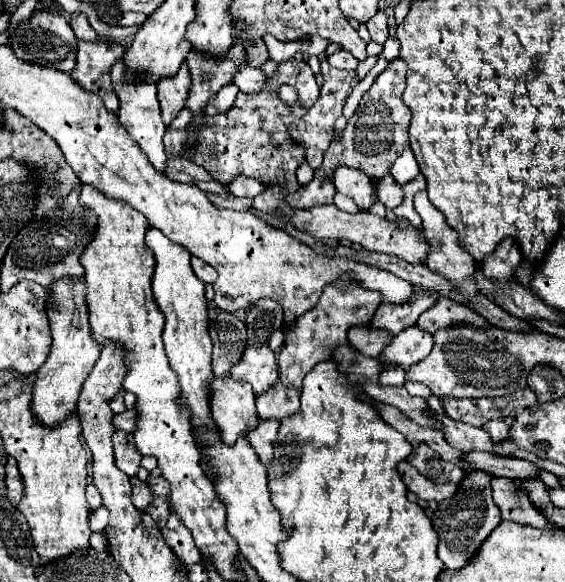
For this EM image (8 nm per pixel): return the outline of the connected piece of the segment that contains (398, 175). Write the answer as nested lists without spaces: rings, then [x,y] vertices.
[[[409,147],[395,159],[395,163],[391,165],[389,173],[393,175],[393,179],[399,185],[405,185],[405,183],[409,183],[411,179],[415,179],[419,175],[419,165],[417,165],[415,155],[413,155],[413,151]]]

